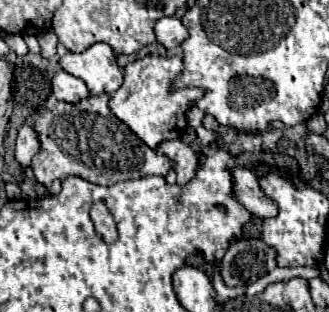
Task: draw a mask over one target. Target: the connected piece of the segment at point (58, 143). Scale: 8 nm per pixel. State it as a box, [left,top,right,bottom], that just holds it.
[30,94,172,188]

